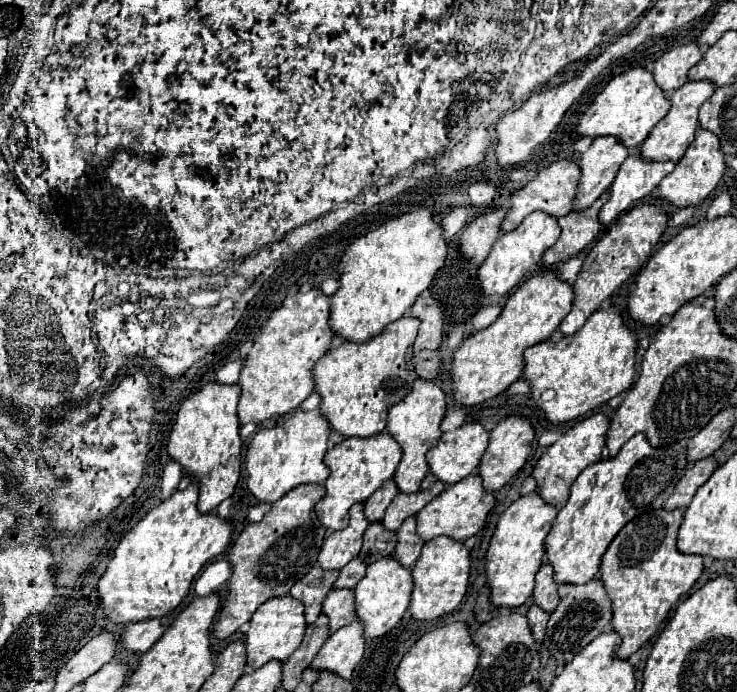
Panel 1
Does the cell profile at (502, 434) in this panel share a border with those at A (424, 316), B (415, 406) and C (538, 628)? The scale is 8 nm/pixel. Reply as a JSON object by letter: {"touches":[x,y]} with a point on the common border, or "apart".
{"A":"apart","B":"apart","C":"apart"}

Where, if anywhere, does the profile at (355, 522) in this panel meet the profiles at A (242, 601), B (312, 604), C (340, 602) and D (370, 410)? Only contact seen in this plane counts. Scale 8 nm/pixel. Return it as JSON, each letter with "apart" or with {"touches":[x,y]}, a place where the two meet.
{"A":{"touches":[320,549]},"B":{"touches":[327,571]},"C":"apart","D":"apart"}

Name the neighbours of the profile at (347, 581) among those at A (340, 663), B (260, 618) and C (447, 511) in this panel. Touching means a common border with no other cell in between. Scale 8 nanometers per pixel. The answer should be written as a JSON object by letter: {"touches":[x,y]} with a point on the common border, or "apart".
{"A":"apart","B":"apart","C":"apart"}

